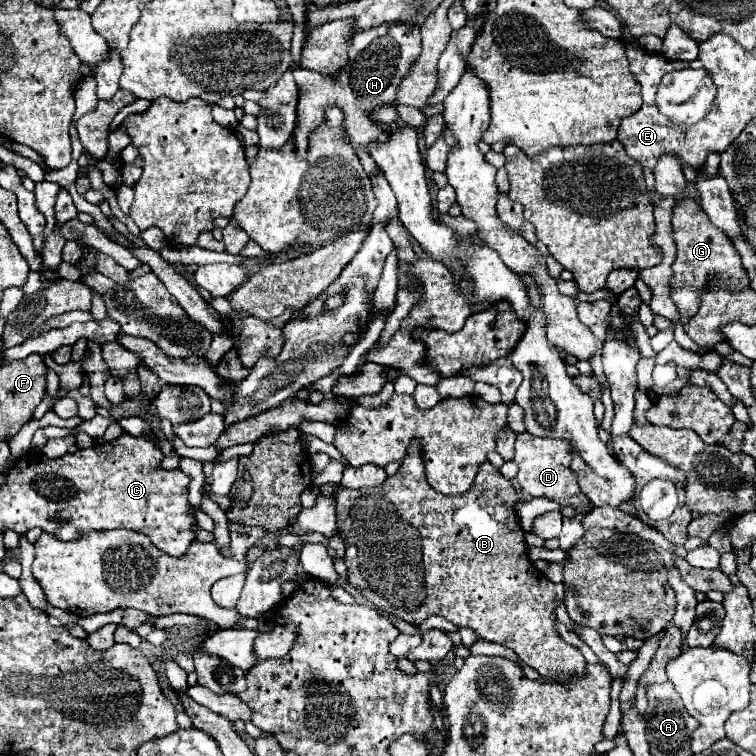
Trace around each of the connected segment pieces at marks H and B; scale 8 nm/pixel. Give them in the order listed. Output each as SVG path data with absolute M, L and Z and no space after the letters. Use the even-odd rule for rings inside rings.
M382 24L382 26L370 28L370 30L356 32L352 36L352 42L348 46L348 64L344 66L344 72L340 72L336 78L334 76L324 76L316 70L296 68L294 78L296 78L296 84L298 84L298 106L296 106L298 122L296 122L296 128L294 128L294 134L292 134L294 154L304 156L308 152L310 132L314 132L318 126L324 124L324 114L332 106L338 106L344 112L344 134L348 134L348 140L352 142L352 148L356 150L356 154L360 150L370 150L372 142L376 142L376 144L388 142L390 132L384 130L382 124L372 118L372 112L380 106L396 102L396 90L400 88L400 78L404 78L404 74L408 74L408 66L412 66L412 62L416 62L418 56L420 56L420 34L418 34L416 26Z
M418 439L413 440L408 448L408 454L400 466L400 470L392 476L392 478L386 478L384 484L380 486L374 486L374 488L362 488L362 490L346 490L346 488L338 488L338 494L336 494L336 516L338 516L338 530L340 530L340 536L346 544L346 568L348 568L348 584L354 588L354 592L358 594L360 602L372 606L372 608L380 608L392 616L396 616L398 620L404 620L408 624L422 624L426 618L430 616L442 616L446 618L448 622L456 624L456 626L468 626L472 628L482 640L488 640L488 642L496 642L496 644L502 644L506 648L512 648L520 660L538 670L538 674L546 680L554 680L554 682L560 682L560 684L570 684L574 678L584 678L586 676L586 658L582 656L580 648L564 642L558 634L558 628L556 628L556 602L558 600L564 600L564 586L562 584L554 584L550 582L544 574L540 574L534 566L534 562L530 562L528 558L528 546L524 542L524 532L518 524L518 518L516 514L510 512L510 508L514 508L514 504L518 502L518 494L512 486L510 480L506 480L488 460L480 466L476 478L474 478L474 484L470 486L468 492L460 494L460 496L444 496L440 492L436 492L425 476L425 469L422 460L422 446Z

